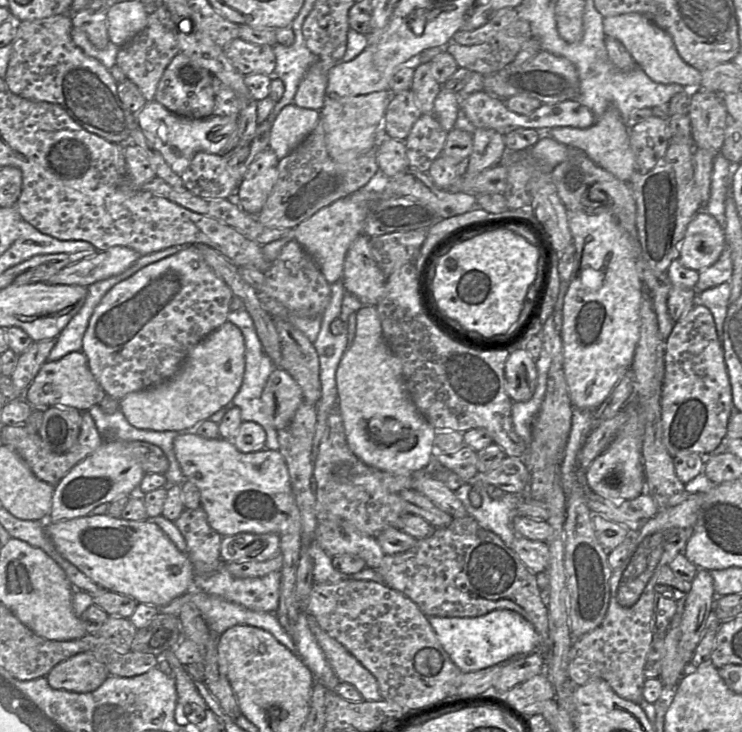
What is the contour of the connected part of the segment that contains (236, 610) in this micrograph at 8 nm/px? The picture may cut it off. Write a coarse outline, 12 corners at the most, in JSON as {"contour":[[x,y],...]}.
{"contour":[[192,589],[157,608],[179,617],[195,604],[219,636],[235,625],[257,627],[300,657],[275,614],[250,610],[217,595]]}

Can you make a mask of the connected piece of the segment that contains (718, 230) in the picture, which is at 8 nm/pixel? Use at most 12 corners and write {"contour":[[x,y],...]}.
{"contour":[[701,209],[679,260],[702,271],[725,249],[724,227]]}

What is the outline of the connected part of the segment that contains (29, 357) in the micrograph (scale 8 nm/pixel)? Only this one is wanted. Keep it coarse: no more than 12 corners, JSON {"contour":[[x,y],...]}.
{"contour":[[55,338],[33,341],[18,356],[10,376],[24,394],[48,356]]}

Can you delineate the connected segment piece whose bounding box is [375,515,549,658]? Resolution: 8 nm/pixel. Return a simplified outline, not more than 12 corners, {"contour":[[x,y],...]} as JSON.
{"contour":[[473,517],[375,570],[427,617],[549,620],[536,575]]}

